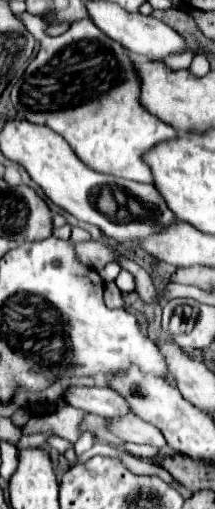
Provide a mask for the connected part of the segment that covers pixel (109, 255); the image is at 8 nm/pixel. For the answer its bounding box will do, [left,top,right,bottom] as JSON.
[74,242,120,270]

